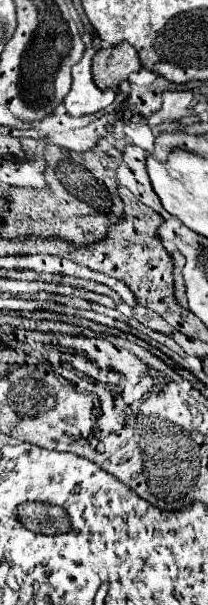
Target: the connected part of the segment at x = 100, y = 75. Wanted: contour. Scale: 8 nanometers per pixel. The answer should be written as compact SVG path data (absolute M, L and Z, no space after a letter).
M121 42L111 48L101 48L93 56L93 80L101 90L115 90L131 72L139 72L141 62L135 48Z

